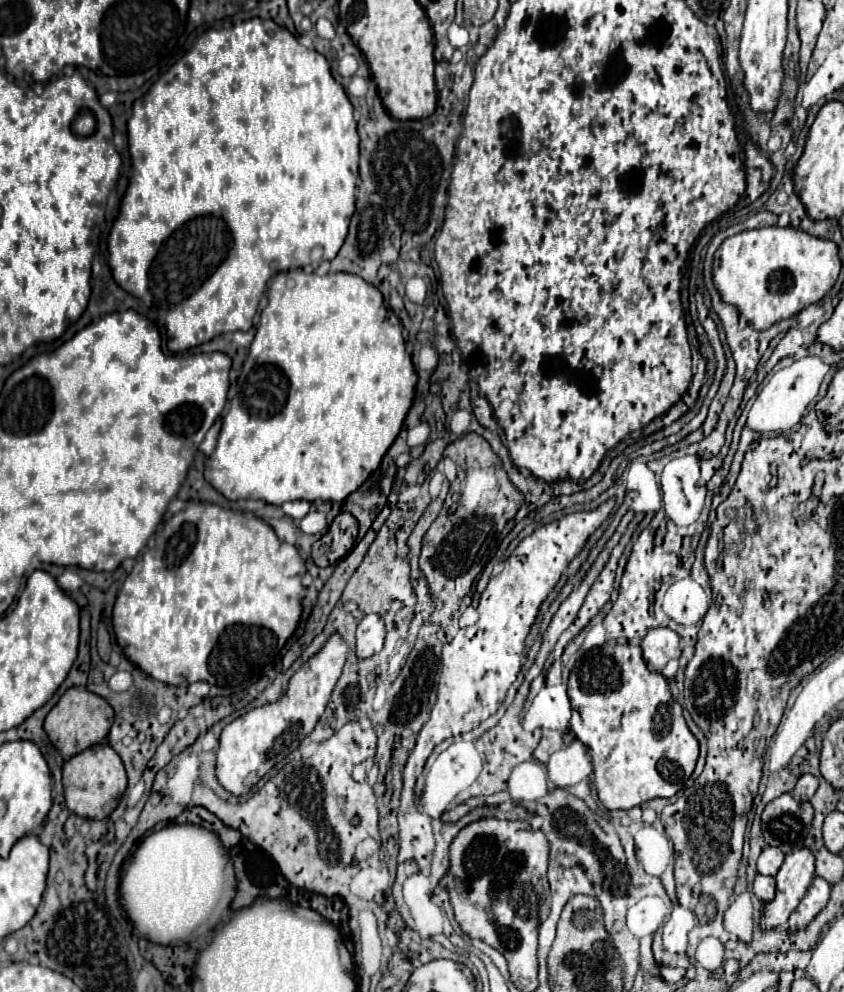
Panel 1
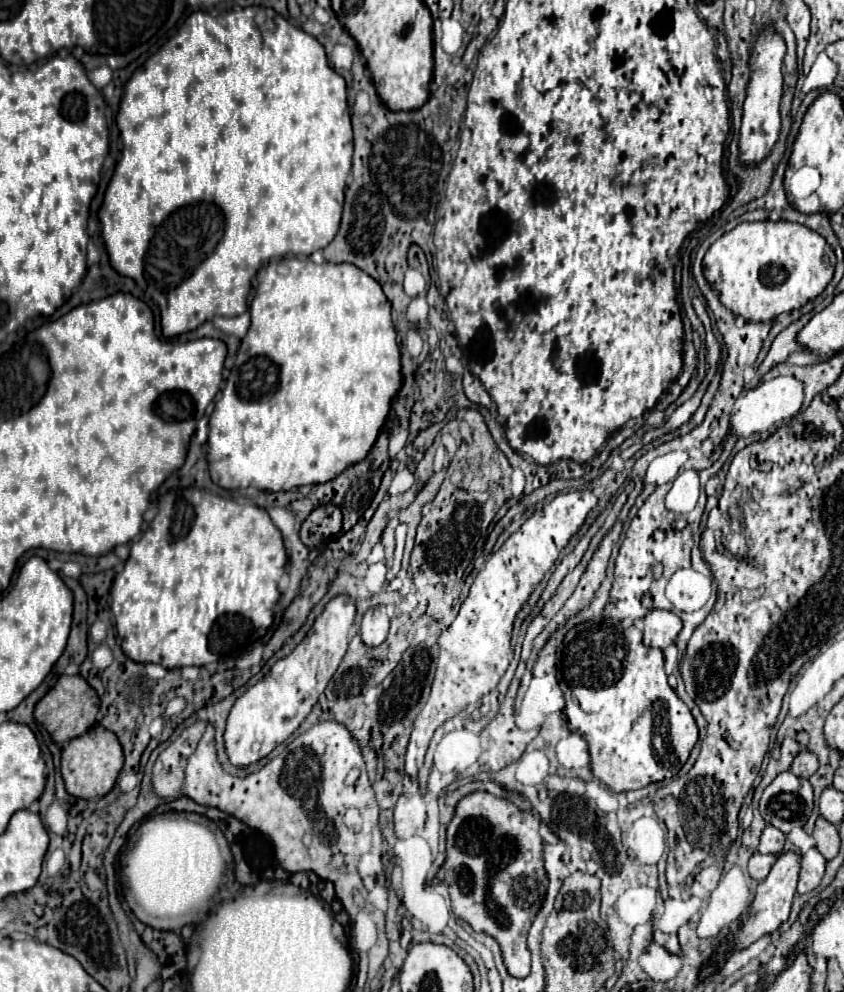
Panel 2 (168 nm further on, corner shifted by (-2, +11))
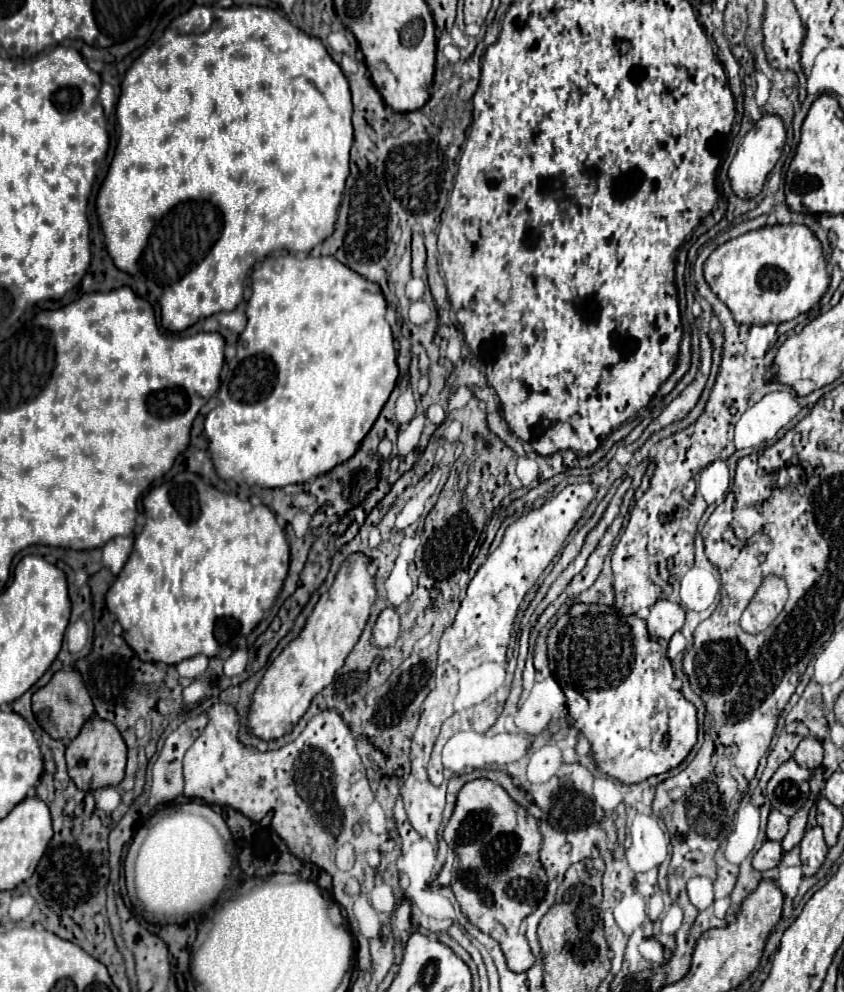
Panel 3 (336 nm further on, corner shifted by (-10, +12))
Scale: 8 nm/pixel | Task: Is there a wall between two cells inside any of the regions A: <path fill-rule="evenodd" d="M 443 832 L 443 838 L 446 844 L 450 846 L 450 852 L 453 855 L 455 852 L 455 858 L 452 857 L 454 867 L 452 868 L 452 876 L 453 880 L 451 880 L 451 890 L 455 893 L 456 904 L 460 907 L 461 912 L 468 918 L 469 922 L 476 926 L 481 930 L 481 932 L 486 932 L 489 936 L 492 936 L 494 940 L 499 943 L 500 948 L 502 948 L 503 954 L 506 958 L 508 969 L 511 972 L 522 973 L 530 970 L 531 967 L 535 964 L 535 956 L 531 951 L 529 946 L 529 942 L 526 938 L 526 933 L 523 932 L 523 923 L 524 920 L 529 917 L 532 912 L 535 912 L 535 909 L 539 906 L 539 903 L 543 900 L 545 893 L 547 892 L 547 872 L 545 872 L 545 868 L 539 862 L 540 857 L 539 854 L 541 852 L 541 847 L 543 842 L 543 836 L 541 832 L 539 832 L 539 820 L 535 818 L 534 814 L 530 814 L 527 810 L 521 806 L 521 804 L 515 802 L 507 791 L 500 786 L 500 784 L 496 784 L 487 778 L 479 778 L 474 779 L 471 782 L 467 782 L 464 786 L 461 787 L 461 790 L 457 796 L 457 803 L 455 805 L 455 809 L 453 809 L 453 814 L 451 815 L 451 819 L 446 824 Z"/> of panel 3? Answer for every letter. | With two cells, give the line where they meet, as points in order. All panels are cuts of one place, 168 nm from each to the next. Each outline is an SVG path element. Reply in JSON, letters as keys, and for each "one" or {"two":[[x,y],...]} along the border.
{"A":"one"}

